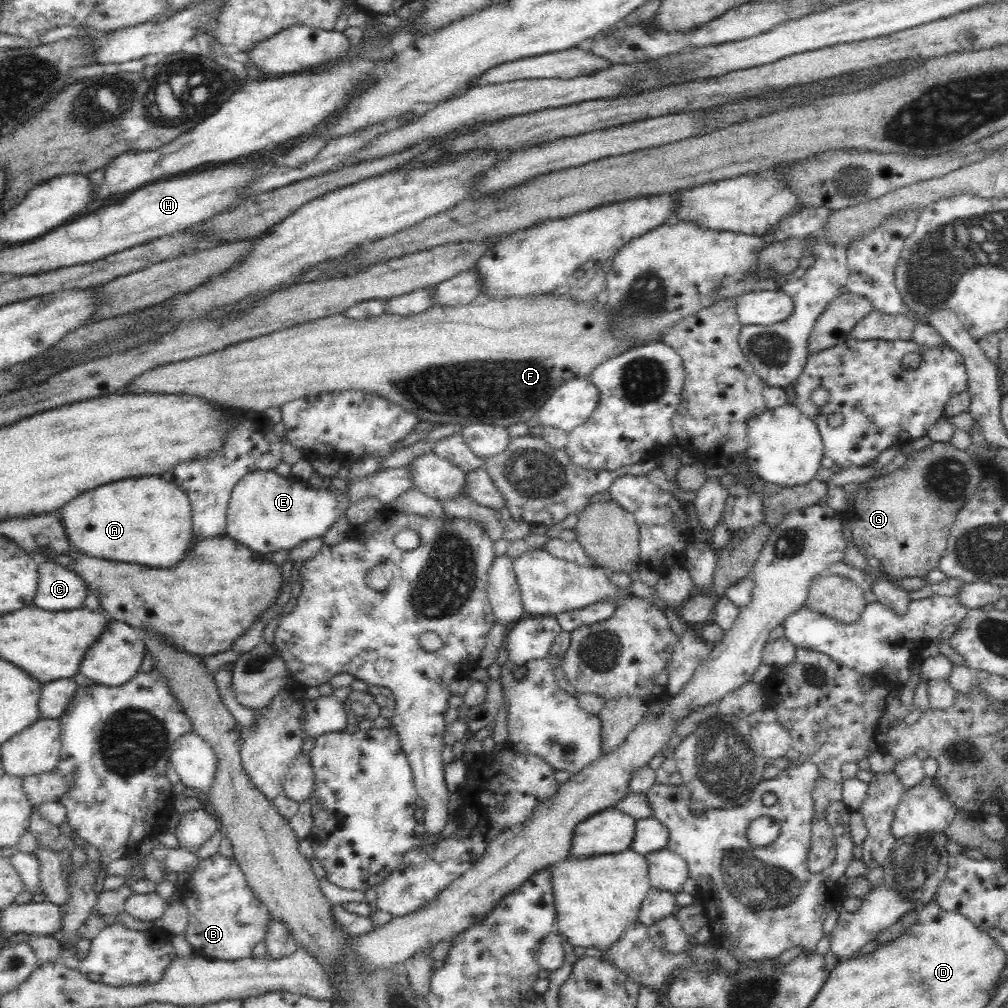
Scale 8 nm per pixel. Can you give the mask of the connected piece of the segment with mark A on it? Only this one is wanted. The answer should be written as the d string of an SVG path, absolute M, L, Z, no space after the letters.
M159 475L134 476L102 484L76 496L58 508L56 514L73 550L96 558L104 558L104 560L120 560L120 562L141 564L145 567L170 568L182 558L182 554L188 552L192 542L197 540L190 529L192 517L187 495L176 484L164 481Z

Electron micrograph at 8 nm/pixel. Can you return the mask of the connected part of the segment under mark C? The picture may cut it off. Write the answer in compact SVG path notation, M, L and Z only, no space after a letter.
M39 559L38 586L31 604L48 611L80 608L88 587L72 569Z

